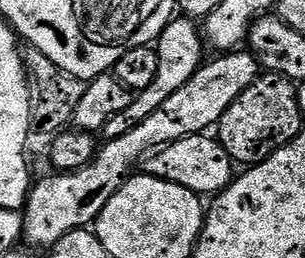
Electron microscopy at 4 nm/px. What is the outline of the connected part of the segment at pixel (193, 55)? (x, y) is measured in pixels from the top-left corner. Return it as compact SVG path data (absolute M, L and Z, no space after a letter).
M187 16L173 17L168 27L160 33L154 49L158 56L158 72L150 83L150 88L139 91L133 97L130 108L126 108L126 112L118 112L105 124L102 131L105 139L126 136L128 130L146 120L146 116L151 116L169 96L174 96L174 92L178 92L178 88L182 88L182 84L186 84L190 76L198 73L206 61L206 42L202 37L201 27Z

